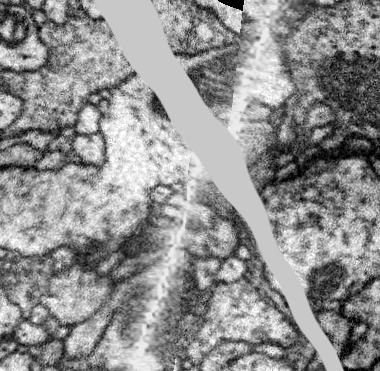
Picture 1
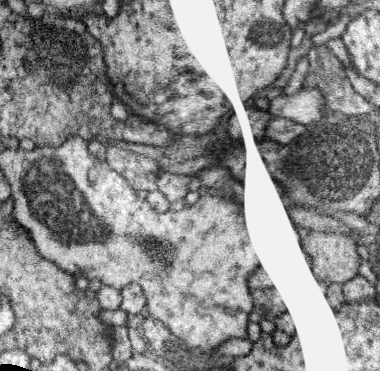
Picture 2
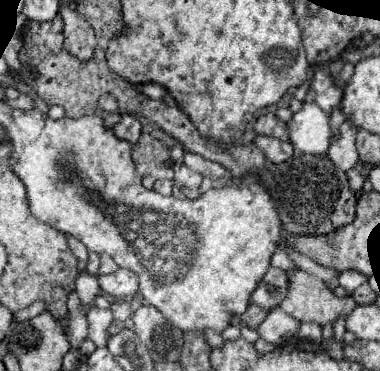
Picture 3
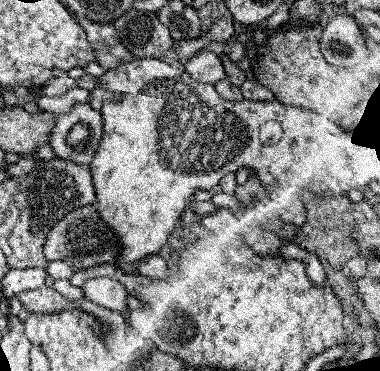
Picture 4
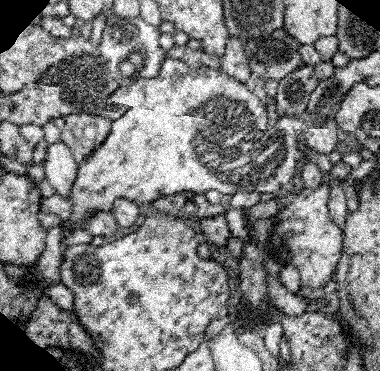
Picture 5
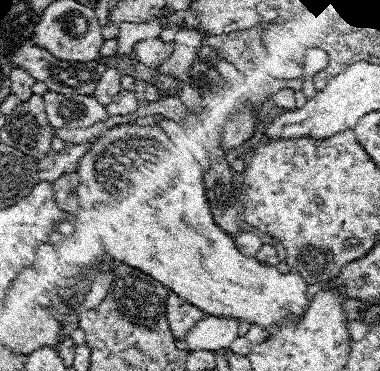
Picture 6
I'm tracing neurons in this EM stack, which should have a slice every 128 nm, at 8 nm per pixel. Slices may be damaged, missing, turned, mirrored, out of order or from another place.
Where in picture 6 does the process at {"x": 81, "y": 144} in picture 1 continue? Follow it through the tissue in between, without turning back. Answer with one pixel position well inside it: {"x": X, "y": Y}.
{"x": 107, "y": 86}

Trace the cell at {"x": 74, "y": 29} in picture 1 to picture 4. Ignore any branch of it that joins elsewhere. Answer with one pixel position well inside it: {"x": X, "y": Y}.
{"x": 290, "y": 61}

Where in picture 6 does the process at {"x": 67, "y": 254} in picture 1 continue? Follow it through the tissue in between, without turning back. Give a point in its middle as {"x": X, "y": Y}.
{"x": 80, "y": 270}

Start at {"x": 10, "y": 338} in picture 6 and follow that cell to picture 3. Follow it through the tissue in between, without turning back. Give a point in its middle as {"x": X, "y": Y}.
{"x": 309, "y": 301}

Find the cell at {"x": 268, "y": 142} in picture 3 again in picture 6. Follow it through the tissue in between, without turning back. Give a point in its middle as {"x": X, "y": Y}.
{"x": 247, "y": 243}

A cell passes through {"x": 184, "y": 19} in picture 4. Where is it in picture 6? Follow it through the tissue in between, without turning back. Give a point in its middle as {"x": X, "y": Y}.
{"x": 68, "y": 111}

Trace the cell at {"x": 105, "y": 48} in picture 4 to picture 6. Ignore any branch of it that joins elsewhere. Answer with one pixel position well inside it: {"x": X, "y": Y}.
{"x": 65, "y": 162}

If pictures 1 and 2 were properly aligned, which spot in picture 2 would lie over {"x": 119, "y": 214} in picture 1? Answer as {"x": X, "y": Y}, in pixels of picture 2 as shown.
{"x": 193, "y": 241}

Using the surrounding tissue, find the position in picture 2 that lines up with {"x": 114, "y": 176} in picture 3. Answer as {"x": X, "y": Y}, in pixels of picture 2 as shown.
{"x": 99, "y": 198}

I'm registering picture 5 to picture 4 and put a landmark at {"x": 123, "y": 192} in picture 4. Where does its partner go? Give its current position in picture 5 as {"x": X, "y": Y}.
{"x": 153, "y": 132}

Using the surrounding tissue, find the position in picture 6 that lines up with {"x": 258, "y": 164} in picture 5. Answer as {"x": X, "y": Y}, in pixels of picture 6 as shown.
{"x": 146, "y": 148}

